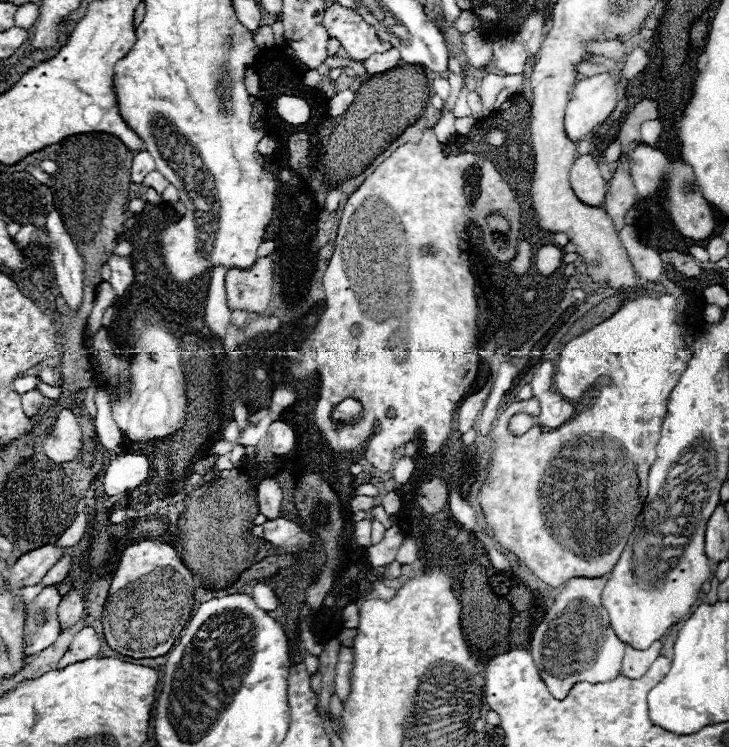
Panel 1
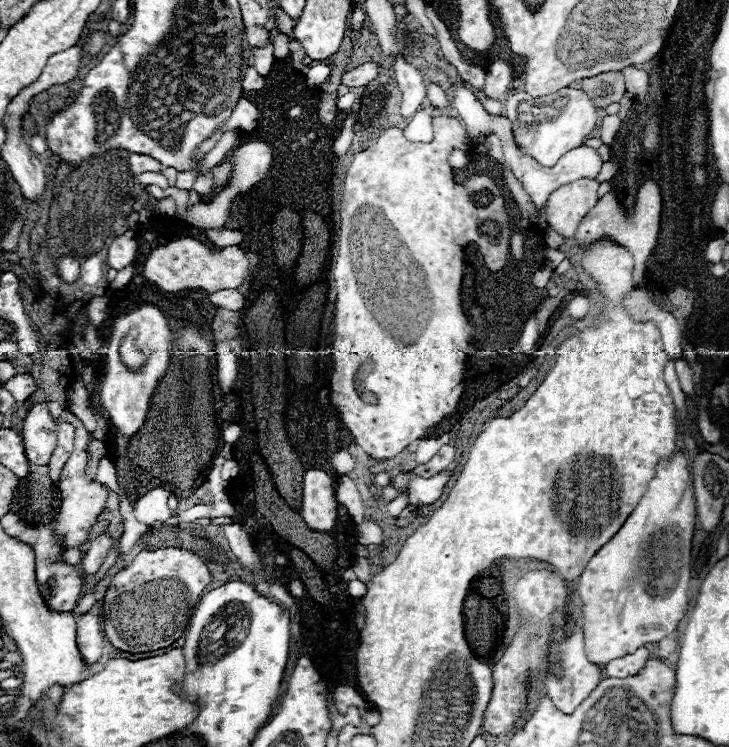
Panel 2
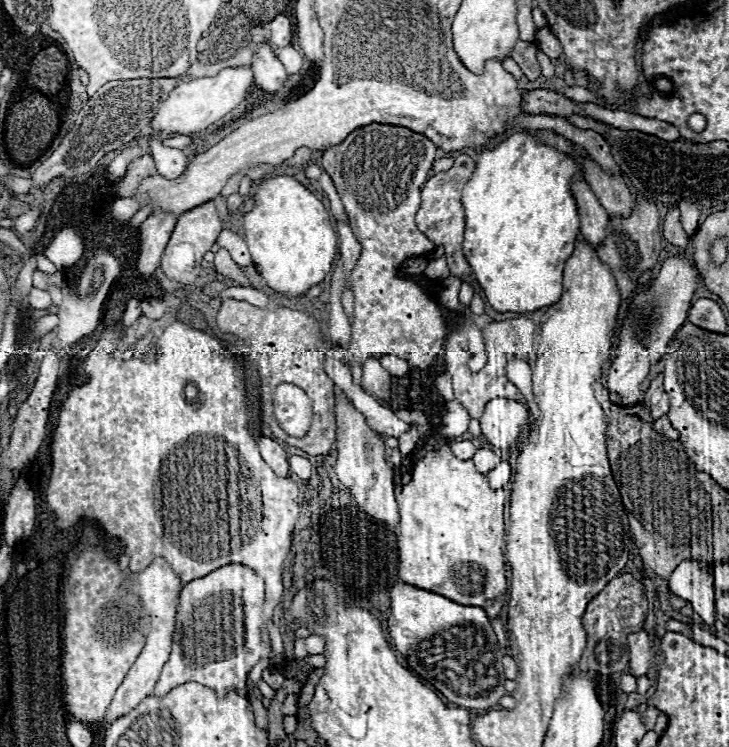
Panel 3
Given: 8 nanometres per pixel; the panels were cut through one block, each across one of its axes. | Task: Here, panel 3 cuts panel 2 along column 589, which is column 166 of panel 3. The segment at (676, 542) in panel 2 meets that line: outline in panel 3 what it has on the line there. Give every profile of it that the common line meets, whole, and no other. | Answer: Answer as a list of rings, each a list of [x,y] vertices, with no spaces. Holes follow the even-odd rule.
[[[156,558],[144,572],[138,572],[136,574],[136,580],[130,584],[130,590],[134,594],[138,594],[144,602],[144,608],[148,610],[150,614],[150,622],[152,622],[152,628],[150,628],[150,634],[148,634],[148,640],[146,640],[146,646],[142,650],[142,654],[138,656],[136,664],[130,668],[130,672],[126,674],[122,686],[116,690],[116,696],[104,716],[104,720],[100,722],[100,728],[108,728],[114,720],[126,716],[130,710],[134,710],[134,706],[138,706],[138,702],[142,702],[152,690],[154,690],[154,684],[158,680],[158,674],[170,654],[170,644],[172,644],[172,632],[174,632],[174,620],[176,620],[176,606],[178,606],[178,596],[180,596],[180,578],[172,572],[170,564],[162,558]]]

